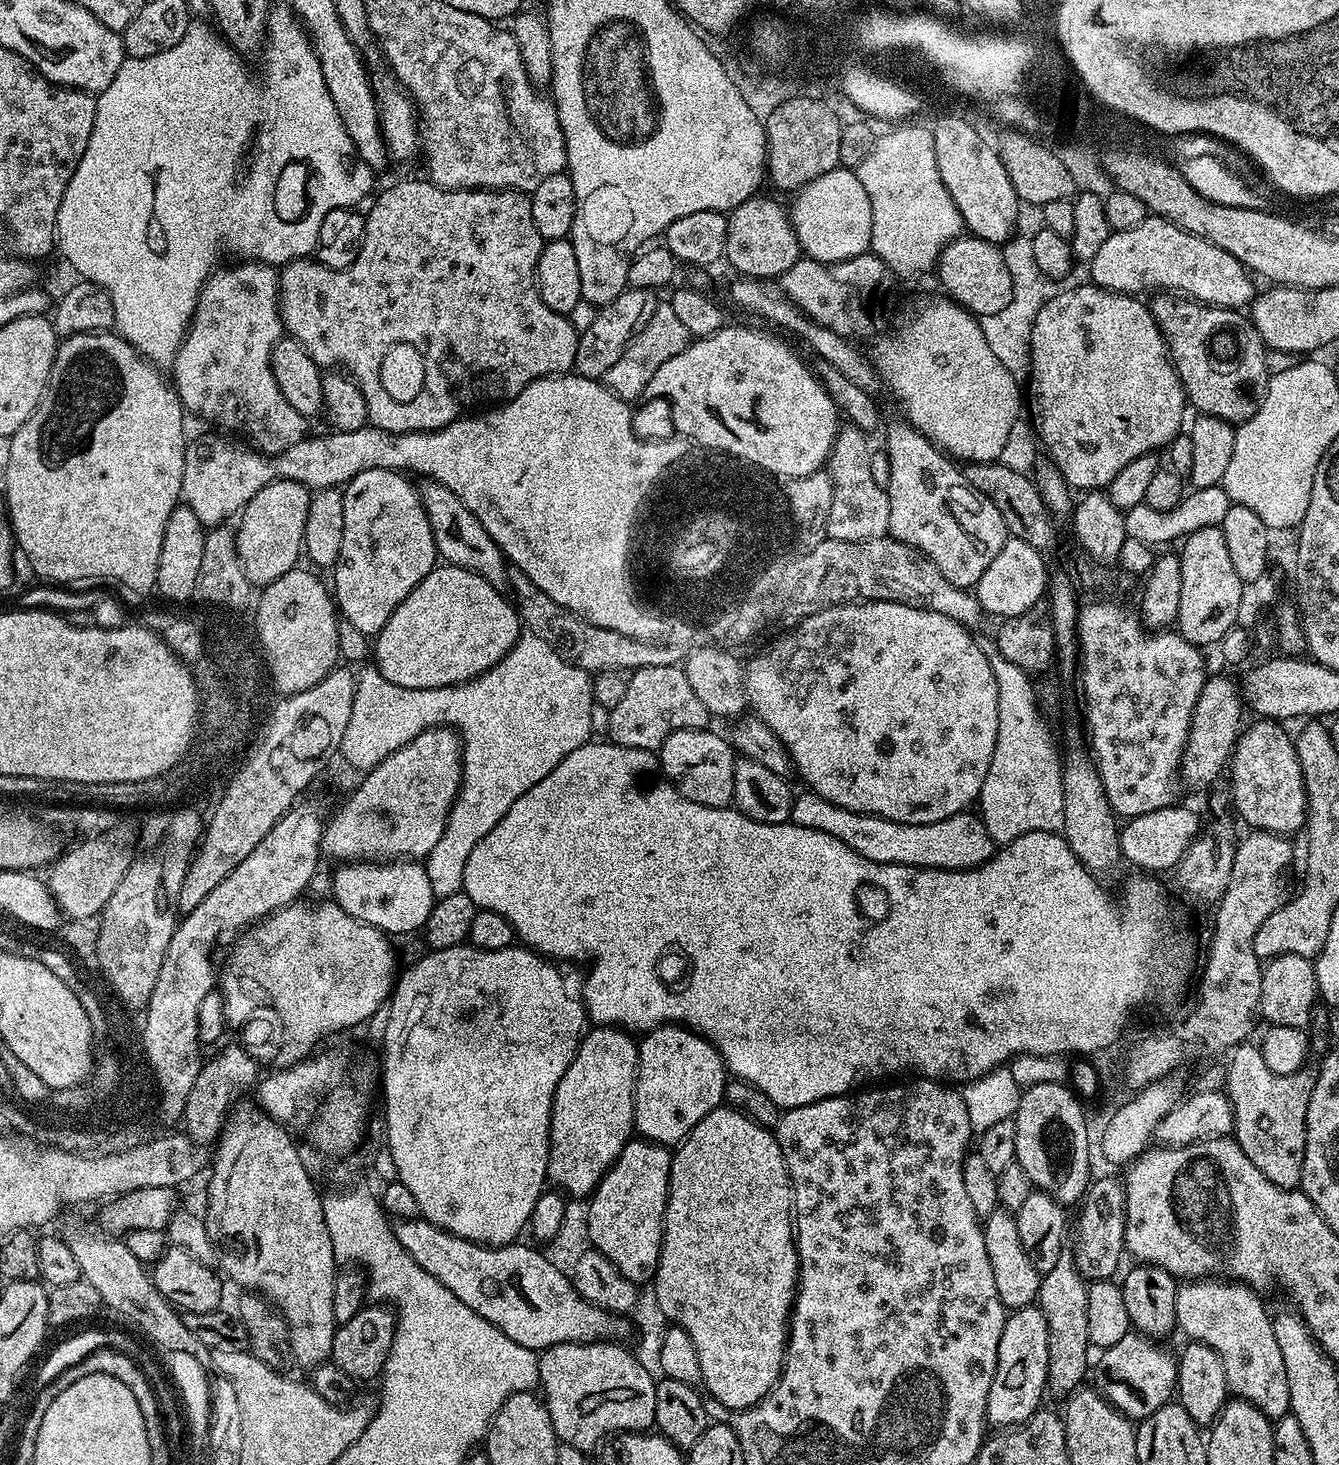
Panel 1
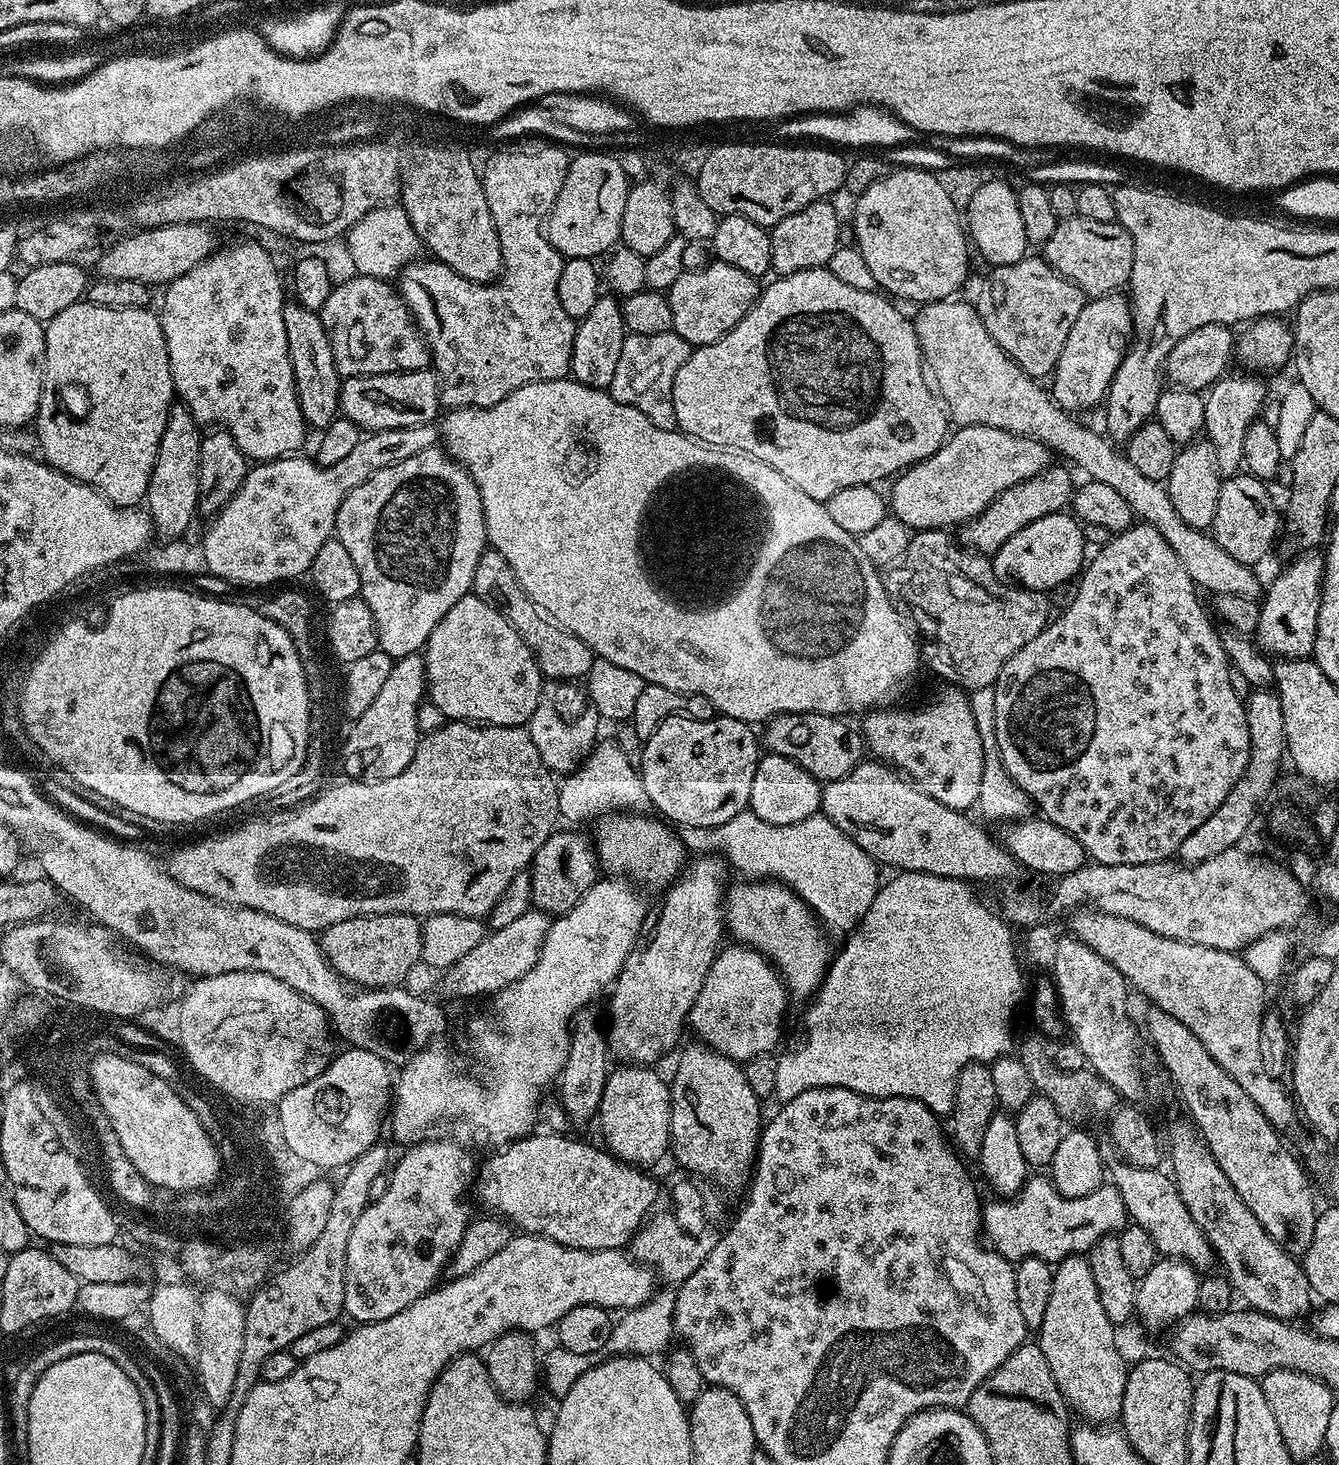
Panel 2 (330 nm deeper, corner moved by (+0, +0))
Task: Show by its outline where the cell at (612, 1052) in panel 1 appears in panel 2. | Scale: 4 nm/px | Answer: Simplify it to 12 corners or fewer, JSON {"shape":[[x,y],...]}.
{"shape":[[697,855],[611,985],[617,1061],[680,1040],[725,935],[729,865]]}

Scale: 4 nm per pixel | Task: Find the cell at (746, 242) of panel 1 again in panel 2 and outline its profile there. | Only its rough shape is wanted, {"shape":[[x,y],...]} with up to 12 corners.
{"shape":[[828,198],[772,225],[773,273],[823,268],[840,244]]}

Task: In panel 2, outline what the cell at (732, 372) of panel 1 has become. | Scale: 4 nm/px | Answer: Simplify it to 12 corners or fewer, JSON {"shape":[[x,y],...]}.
{"shape":[[825,266],[674,378],[679,431],[827,502],[930,459],[915,323]]}

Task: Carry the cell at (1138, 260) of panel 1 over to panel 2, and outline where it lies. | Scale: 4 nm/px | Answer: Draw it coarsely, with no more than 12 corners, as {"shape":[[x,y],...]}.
{"shape":[[1097,296],[1050,380],[1076,414],[1103,401],[1128,352],[1132,306]]}

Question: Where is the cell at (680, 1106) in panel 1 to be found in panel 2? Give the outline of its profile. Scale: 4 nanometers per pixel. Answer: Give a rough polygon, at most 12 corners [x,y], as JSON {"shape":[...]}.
{"shape":[[721,947],[688,1015],[743,1062],[780,1040],[790,993],[761,952]]}

